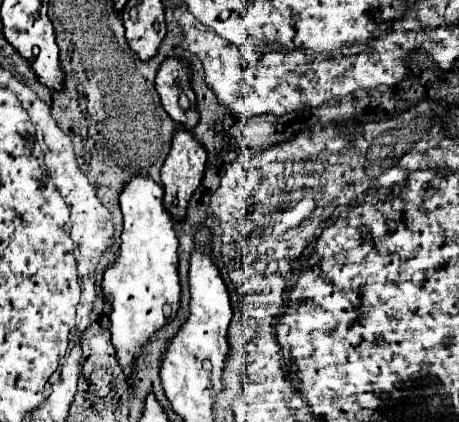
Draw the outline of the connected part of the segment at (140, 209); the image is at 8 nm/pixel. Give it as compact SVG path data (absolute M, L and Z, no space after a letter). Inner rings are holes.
M146 174L132 176L118 200L124 216L124 230L114 262L104 270L102 294L110 306L112 344L118 352L118 362L130 376L136 356L144 342L178 312L180 284L178 284L178 238L172 218L164 208L164 190Z

